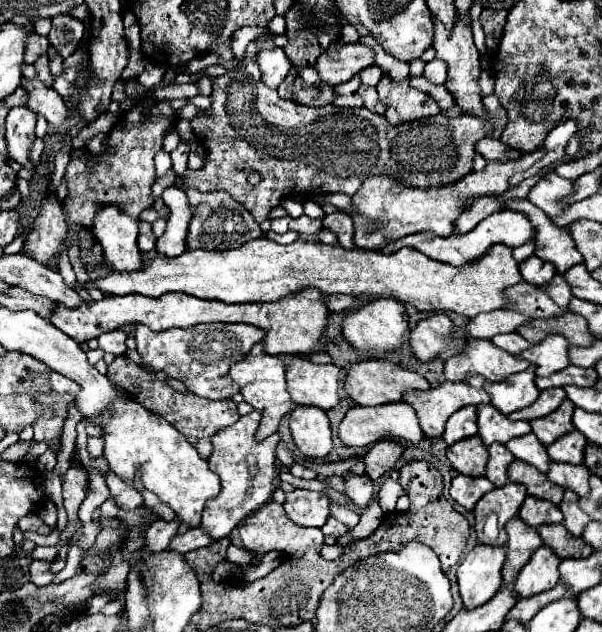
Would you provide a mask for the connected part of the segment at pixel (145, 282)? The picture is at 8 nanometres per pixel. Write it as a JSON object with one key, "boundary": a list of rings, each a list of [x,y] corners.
{"boundary":[[[268,238],[250,240],[242,248],[226,250],[226,252],[210,252],[210,250],[188,250],[176,258],[158,256],[150,264],[142,266],[136,272],[116,272],[108,270],[106,276],[88,280],[88,286],[98,288],[104,294],[112,296],[126,296],[126,294],[142,294],[150,298],[158,298],[168,292],[184,292],[204,300],[220,300],[224,304],[244,304],[244,302],[276,302],[282,298],[292,296],[304,288],[318,288],[326,296],[330,294],[354,294],[354,296],[380,296],[380,298],[396,298],[400,302],[412,304],[422,312],[456,312],[466,318],[474,318],[480,312],[492,312],[498,308],[506,308],[510,298],[506,296],[506,288],[518,284],[522,280],[516,260],[512,258],[512,248],[494,244],[484,256],[464,266],[448,266],[436,260],[430,260],[422,252],[414,248],[402,248],[394,254],[380,254],[376,250],[344,250],[342,246],[328,246],[328,244],[308,244],[302,240],[294,240],[292,244],[280,246]]]}

